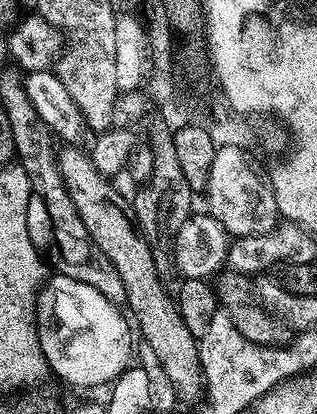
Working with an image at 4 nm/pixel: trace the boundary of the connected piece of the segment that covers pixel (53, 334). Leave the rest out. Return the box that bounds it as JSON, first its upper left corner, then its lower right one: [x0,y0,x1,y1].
[36,275,136,389]

